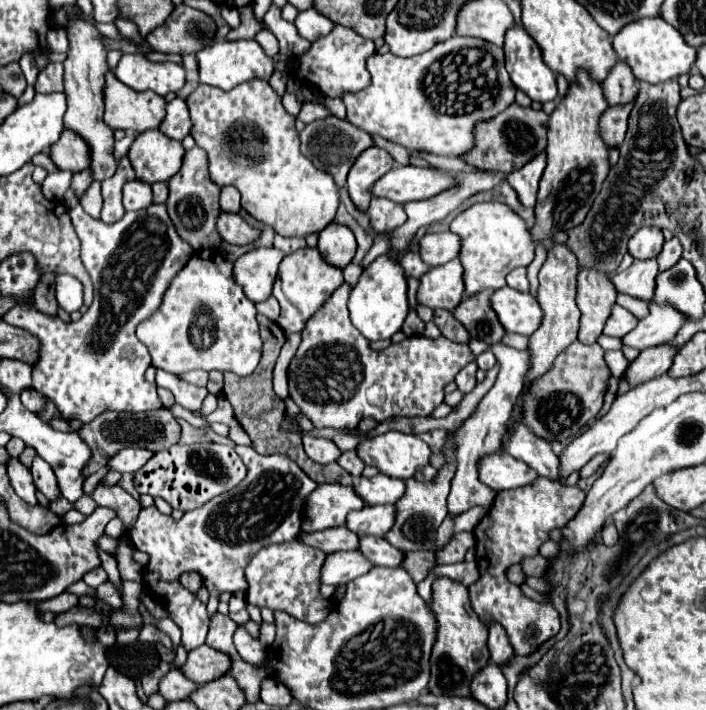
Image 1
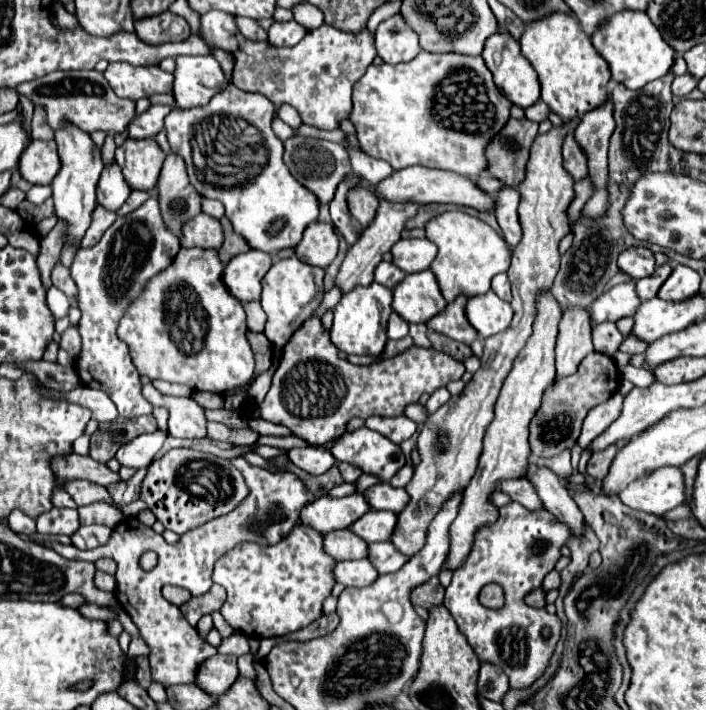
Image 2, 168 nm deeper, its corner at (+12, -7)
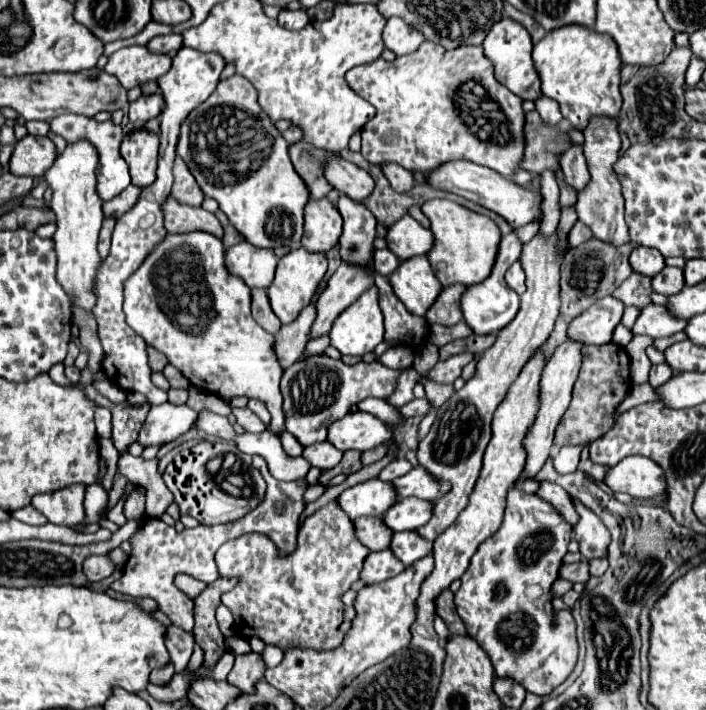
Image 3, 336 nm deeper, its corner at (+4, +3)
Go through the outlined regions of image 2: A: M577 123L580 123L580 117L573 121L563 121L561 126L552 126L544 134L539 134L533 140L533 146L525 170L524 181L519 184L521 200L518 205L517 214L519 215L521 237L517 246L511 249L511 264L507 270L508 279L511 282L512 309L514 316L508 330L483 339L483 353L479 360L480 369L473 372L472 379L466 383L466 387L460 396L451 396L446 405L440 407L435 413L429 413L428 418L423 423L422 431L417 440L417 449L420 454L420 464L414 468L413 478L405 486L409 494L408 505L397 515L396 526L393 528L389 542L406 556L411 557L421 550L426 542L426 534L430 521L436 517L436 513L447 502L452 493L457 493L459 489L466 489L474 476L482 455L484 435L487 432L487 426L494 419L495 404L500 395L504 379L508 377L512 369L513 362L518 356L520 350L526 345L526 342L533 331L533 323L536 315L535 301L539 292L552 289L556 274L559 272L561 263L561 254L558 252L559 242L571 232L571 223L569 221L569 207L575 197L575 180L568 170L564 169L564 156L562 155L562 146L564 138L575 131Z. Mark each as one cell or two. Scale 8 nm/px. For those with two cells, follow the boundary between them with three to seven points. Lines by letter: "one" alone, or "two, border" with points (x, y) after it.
A: one

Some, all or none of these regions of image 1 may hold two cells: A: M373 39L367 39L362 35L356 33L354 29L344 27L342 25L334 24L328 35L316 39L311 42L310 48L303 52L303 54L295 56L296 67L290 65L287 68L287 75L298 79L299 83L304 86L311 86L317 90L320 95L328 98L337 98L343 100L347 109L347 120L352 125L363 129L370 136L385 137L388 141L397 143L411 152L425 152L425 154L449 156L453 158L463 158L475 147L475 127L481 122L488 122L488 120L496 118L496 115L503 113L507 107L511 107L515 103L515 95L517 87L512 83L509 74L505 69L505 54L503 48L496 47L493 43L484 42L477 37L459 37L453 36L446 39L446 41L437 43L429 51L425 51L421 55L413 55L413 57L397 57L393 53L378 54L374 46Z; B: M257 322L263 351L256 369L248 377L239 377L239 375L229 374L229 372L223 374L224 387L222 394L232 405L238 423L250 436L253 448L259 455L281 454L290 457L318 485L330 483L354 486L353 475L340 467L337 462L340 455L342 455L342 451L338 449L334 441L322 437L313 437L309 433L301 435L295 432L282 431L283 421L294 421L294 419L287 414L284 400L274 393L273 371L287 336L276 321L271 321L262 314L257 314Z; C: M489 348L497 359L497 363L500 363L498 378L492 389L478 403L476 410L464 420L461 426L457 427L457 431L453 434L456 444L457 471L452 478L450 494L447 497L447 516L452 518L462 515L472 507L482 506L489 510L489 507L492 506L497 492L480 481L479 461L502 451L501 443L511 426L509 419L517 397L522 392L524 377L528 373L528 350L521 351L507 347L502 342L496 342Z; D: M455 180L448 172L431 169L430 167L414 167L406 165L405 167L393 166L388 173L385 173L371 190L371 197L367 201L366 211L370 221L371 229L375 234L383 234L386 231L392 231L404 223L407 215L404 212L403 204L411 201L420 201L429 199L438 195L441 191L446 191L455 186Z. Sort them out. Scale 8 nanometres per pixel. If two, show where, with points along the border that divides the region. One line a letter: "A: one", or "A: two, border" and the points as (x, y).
A: two, border (376, 53), (366, 61), (370, 82), (354, 93), (347, 93), (343, 99)
B: two, border (302, 435), (303, 451), (310, 458), (321, 463), (336, 462)
C: one
D: two, border (371, 196), (384, 196), (402, 204)

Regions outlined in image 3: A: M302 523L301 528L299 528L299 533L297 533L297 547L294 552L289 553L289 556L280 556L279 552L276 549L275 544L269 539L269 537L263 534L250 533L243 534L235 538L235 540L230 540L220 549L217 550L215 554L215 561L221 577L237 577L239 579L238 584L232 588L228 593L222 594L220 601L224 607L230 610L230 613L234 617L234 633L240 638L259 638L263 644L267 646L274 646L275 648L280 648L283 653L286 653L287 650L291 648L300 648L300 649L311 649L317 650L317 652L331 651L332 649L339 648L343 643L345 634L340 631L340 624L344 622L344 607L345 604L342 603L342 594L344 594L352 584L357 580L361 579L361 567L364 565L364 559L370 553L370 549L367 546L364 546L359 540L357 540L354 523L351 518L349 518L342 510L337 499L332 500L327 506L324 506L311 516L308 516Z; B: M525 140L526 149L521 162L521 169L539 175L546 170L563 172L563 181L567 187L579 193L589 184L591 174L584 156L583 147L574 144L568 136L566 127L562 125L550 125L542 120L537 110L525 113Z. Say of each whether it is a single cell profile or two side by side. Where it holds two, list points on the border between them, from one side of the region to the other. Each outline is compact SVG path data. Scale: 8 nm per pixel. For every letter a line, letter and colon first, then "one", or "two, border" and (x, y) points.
A: one
B: two, border (575, 144), (560, 157), (558, 163), (560, 169)

